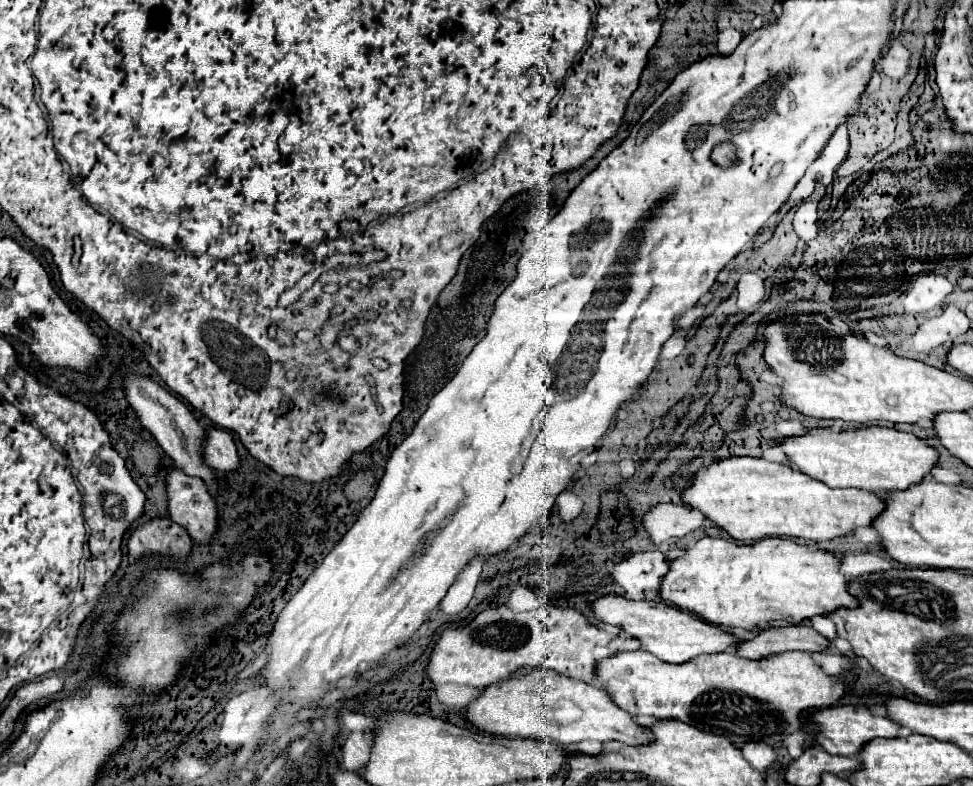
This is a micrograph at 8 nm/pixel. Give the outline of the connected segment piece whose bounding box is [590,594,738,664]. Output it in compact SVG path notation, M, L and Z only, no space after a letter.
M608 594L600 596L590 604L590 612L596 620L604 624L612 624L622 628L628 638L636 638L640 648L658 656L664 662L686 662L698 654L710 652L726 652L734 642L738 642L732 634L714 628L710 622L698 620L698 616L690 616L690 612L682 612L664 602L646 602L646 600L628 600L624 596Z

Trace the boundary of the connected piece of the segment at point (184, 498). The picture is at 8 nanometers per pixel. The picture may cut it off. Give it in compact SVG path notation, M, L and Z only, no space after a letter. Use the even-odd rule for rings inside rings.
M172 466L166 476L166 490L168 490L170 518L174 522L182 524L184 528L188 528L188 532L194 540L208 542L216 530L216 502L214 502L214 496L210 494L206 482L200 480L198 476L188 476L178 466Z

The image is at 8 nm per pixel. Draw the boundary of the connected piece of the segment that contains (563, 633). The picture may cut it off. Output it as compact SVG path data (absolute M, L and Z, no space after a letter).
M544 604L532 612L514 614L506 606L486 608L470 620L448 626L424 668L432 684L464 684L486 688L492 682L504 680L520 668L550 668L570 678L594 682L596 660L614 652L608 650L610 634L600 632L580 612L572 608L556 608Z

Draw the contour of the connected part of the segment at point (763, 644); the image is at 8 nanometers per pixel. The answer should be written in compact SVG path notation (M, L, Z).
M766 626L756 632L750 640L740 640L734 646L736 654L742 658L762 658L770 654L780 654L788 650L802 652L822 652L828 648L828 640L820 636L810 626Z

